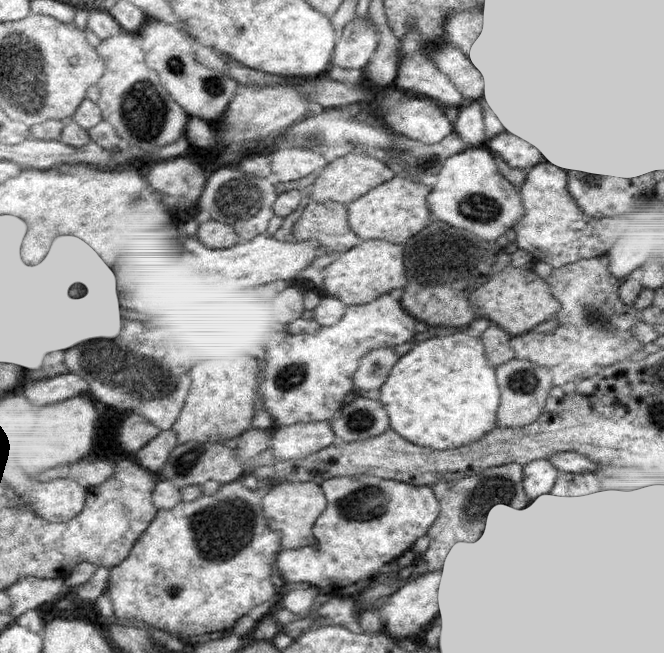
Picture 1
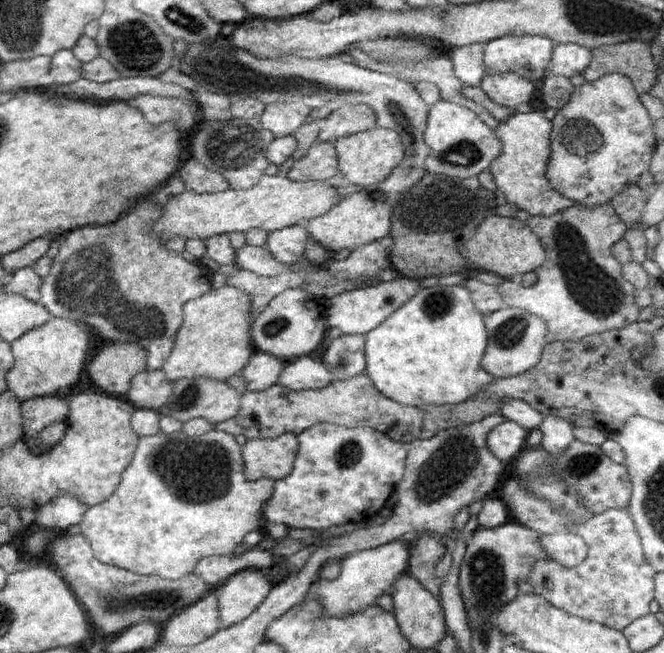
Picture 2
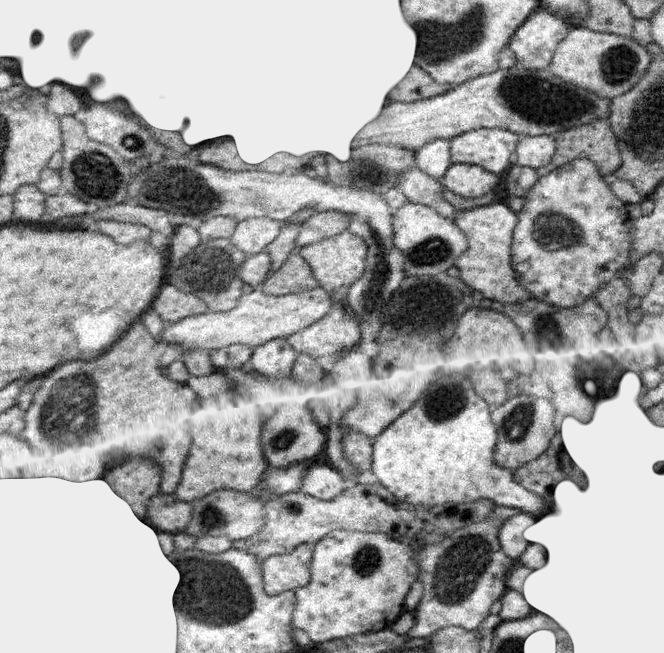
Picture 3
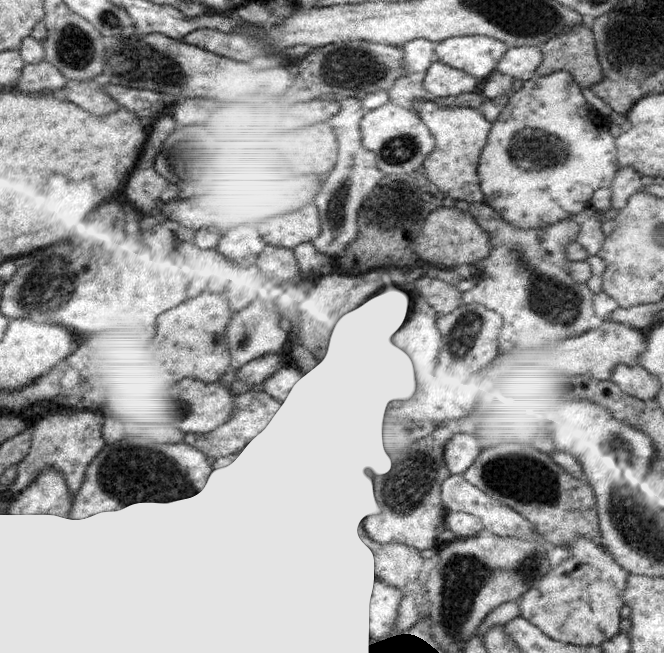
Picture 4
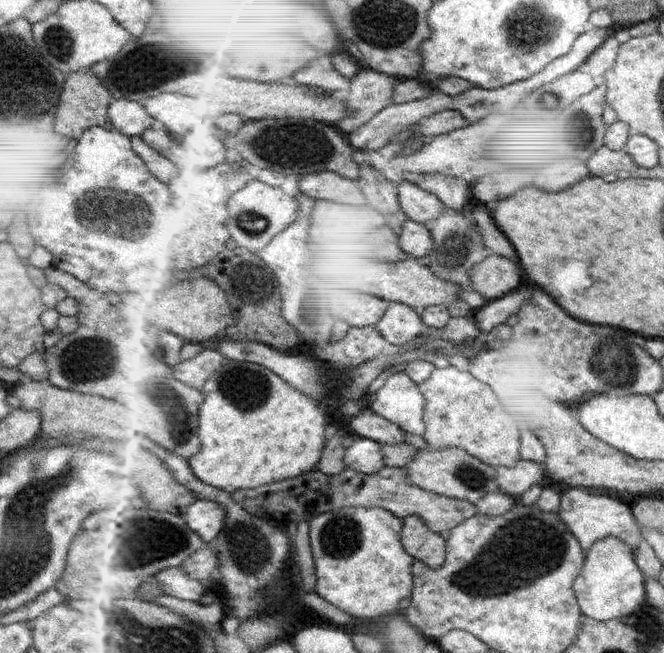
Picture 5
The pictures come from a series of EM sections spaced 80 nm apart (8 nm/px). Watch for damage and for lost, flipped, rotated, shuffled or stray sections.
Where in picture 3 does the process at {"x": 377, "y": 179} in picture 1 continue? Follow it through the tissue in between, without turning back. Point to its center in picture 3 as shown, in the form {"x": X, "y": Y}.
{"x": 322, "y": 225}

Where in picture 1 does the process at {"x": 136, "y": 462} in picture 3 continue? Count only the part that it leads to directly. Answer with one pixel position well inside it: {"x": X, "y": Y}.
{"x": 137, "y": 430}

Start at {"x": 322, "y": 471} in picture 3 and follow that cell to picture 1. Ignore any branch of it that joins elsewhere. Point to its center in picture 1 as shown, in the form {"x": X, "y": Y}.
{"x": 292, "y": 442}

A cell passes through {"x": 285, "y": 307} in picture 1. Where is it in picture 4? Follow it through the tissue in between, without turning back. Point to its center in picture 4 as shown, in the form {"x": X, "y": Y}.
{"x": 244, "y": 243}

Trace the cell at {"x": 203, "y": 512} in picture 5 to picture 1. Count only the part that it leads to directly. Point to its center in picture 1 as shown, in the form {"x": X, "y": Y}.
{"x": 539, "y": 477}

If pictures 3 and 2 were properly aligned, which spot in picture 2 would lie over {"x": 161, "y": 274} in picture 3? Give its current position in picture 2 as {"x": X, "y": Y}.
{"x": 189, "y": 148}

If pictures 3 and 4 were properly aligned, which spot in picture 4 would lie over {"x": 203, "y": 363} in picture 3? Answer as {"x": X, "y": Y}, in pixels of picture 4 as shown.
{"x": 165, "y": 250}

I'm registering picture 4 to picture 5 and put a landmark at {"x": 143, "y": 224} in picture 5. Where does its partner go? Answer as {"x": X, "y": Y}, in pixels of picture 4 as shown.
{"x": 511, "y": 166}

